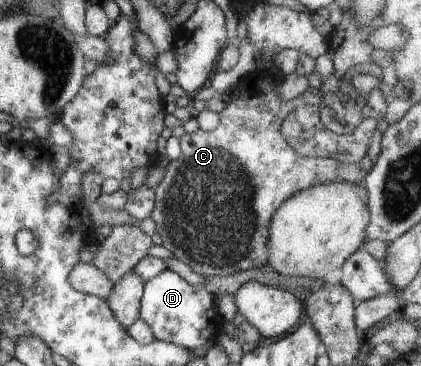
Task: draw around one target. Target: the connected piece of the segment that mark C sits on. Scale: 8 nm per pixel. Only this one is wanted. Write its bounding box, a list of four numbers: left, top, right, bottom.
[150,70,382,277]

